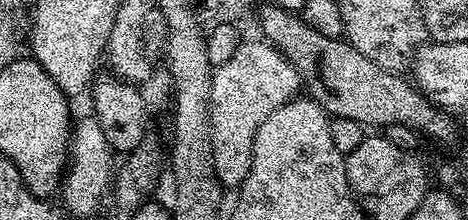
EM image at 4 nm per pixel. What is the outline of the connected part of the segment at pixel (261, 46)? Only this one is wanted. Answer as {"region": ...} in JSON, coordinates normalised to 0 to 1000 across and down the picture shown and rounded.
{"region":[[[566,177],[519,182],[487,286],[464,300],[449,436],[449,645],[457,786],[476,845],[515,845],[538,759],[547,595],[581,505],[630,455],[641,423],[632,305]]]}

